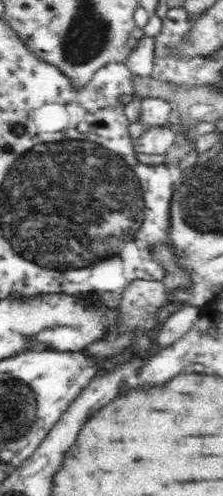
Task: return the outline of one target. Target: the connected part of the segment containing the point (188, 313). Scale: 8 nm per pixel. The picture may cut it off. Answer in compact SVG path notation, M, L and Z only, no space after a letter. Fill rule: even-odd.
M186 306L169 316L160 327L160 332L156 339L160 349L172 345L185 333L188 333L199 318L200 310L198 307Z

